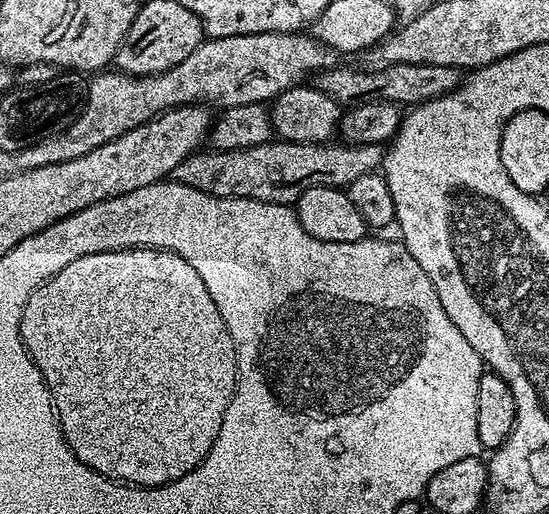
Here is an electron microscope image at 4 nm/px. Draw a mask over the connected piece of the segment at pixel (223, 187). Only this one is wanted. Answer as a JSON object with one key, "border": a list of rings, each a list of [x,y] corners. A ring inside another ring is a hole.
{"border":[[[269,142],[262,146],[250,146],[242,150],[197,150],[192,155],[182,158],[178,166],[174,166],[171,179],[182,186],[190,186],[194,190],[202,190],[202,194],[221,196],[222,198],[246,198],[258,202],[270,202],[271,204],[295,205],[296,200],[303,192],[314,186],[326,186],[327,188],[347,189],[358,178],[362,178],[368,172],[375,172],[381,167],[384,153],[383,144],[357,144],[355,146],[343,146],[344,148],[332,148],[328,144],[289,144],[287,142]]]}

